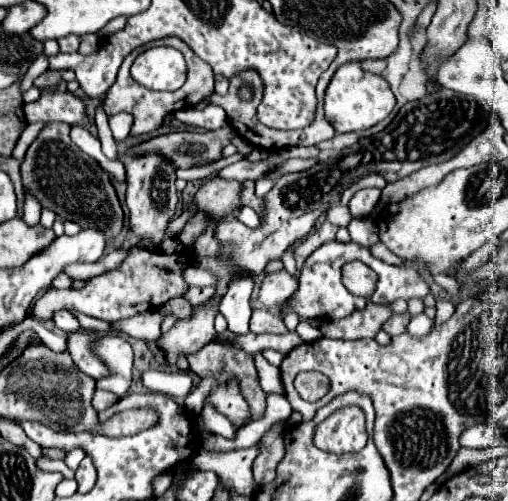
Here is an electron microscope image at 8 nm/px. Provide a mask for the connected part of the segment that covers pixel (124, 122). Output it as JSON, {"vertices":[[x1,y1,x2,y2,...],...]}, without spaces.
{"vertices":[[130,114,110,116,110,128,112,128,112,134,114,134,116,142,122,142,128,136,130,126,132,126,132,116]]}

